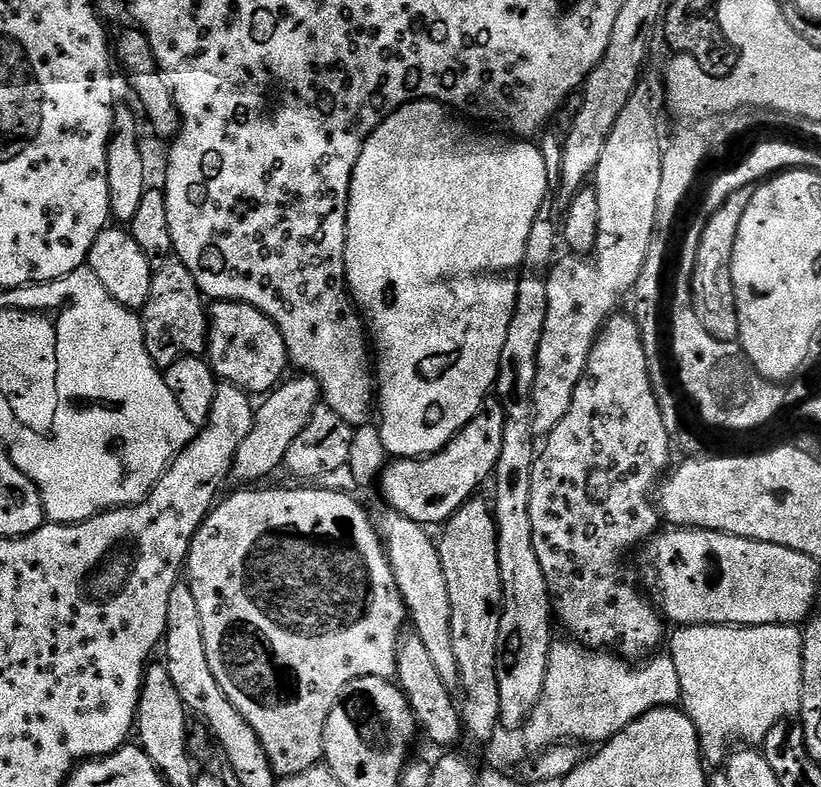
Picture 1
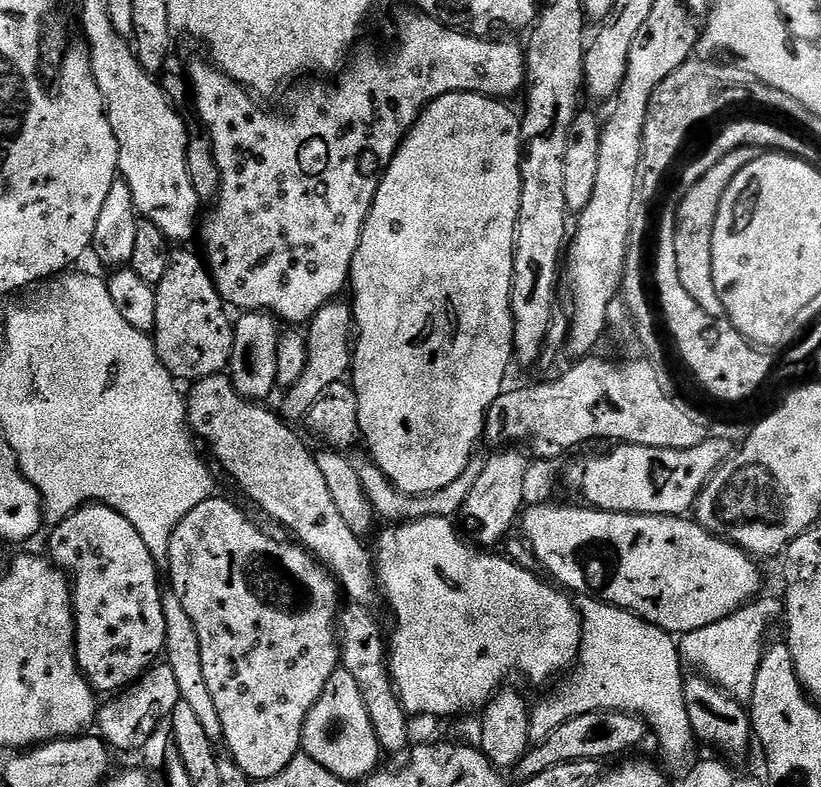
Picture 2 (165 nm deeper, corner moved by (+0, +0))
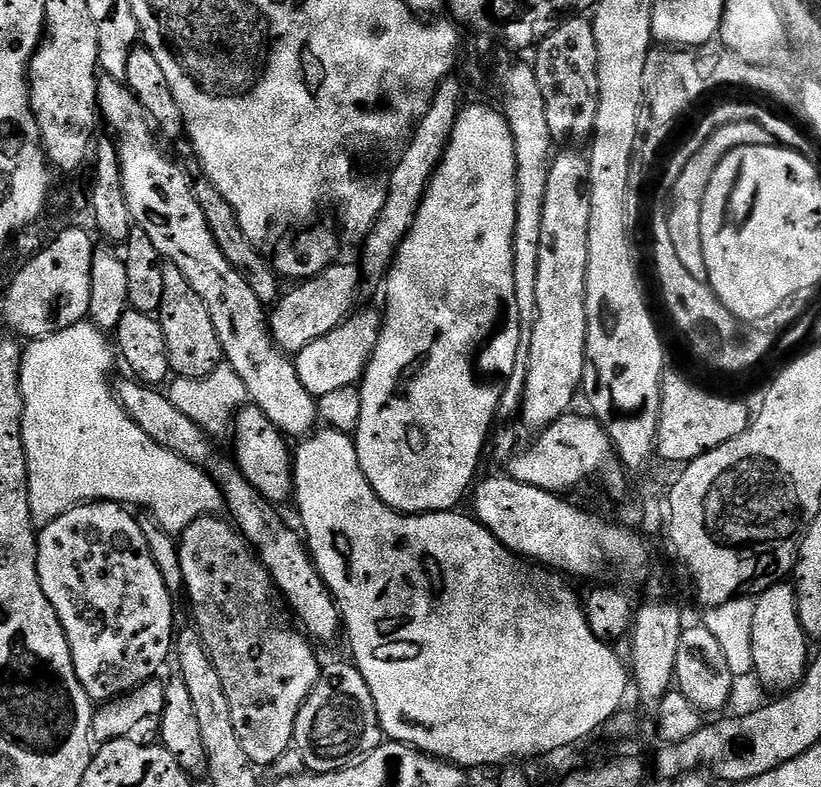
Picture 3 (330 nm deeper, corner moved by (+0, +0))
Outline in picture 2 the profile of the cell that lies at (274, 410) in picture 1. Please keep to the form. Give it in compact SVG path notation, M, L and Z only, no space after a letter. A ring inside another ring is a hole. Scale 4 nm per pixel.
M337 298L312 316L306 328L308 341L308 358L306 370L298 382L294 382L283 393L284 409L282 415L289 422L303 421L310 410L334 386L334 382L344 380L352 370L352 353L354 351L354 313L347 299Z

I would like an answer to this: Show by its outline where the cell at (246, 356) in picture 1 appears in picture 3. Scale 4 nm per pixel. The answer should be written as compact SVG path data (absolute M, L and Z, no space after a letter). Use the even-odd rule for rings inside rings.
M372 308L358 312L349 315L344 323L330 330L330 334L322 334L322 338L310 342L310 346L295 353L294 363L298 370L298 378L302 378L302 386L306 386L306 390L310 390L312 396L318 398L322 394L342 390L342 386L361 383L364 371L367 370L378 346L382 316L377 309L375 312Z

